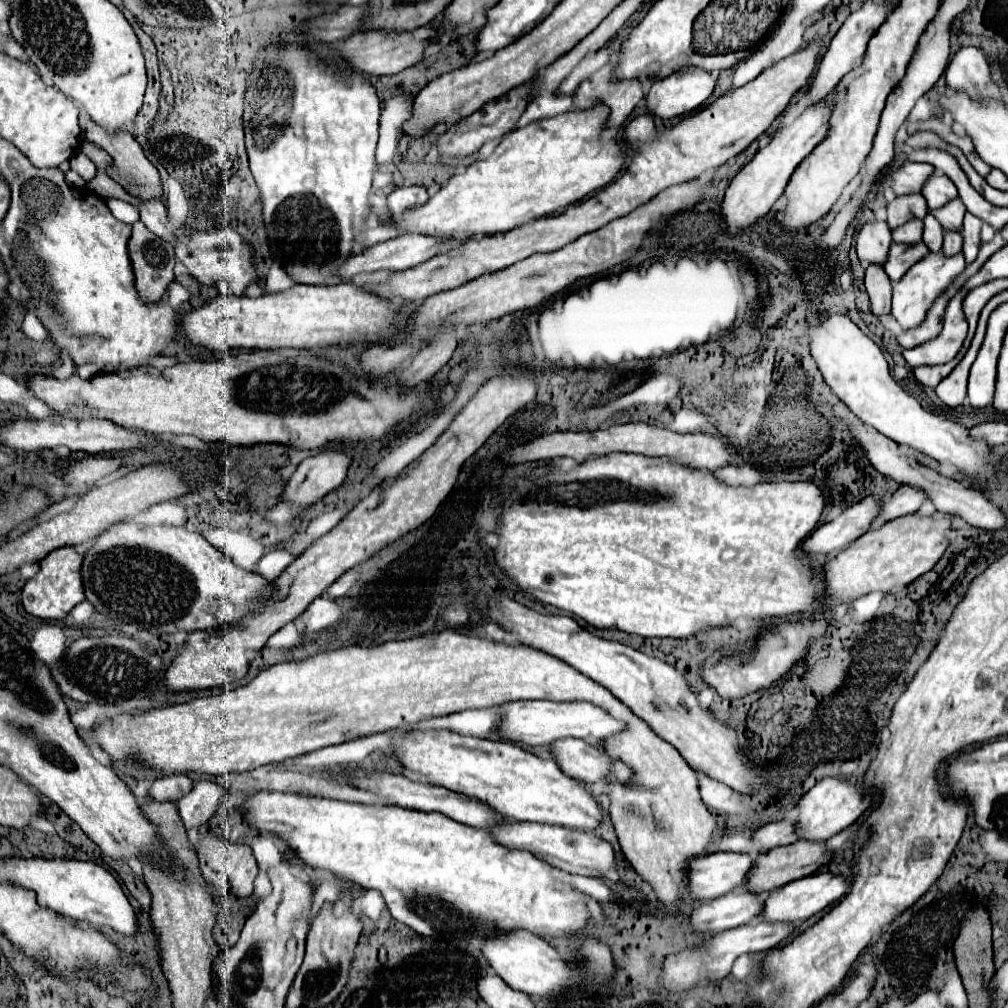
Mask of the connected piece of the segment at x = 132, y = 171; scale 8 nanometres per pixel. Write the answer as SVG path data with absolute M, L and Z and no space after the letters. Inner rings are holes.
M82 117L80 119L80 127L84 131L84 135L98 143L100 147L104 147L112 159L114 159L114 165L106 169L106 173L117 183L125 185L132 195L138 195L142 199L158 199L158 201L164 201L164 191L162 191L162 181L160 181L160 173L158 169L148 161L148 157L144 155L144 149L142 145L128 133L116 133L116 135L110 135L106 133L100 125L96 125L92 119L88 117Z

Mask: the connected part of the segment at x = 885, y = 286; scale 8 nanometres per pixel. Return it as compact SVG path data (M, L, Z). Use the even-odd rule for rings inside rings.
M868 265L866 269L866 291L870 295L872 313L874 315L888 315L890 301L892 301L892 281L888 279L882 265Z

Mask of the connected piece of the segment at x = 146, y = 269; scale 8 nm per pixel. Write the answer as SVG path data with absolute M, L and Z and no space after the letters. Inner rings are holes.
M142 221L132 225L128 253L134 265L136 287L142 299L158 301L166 287L174 281L176 255L174 247L150 233Z

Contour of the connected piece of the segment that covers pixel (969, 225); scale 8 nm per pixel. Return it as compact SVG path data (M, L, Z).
M966 213L964 217L964 227L962 227L962 237L964 237L964 257L966 257L966 263L972 263L978 255L978 249L980 249L980 227L982 227L982 221L978 221L978 217L974 217L972 213Z

